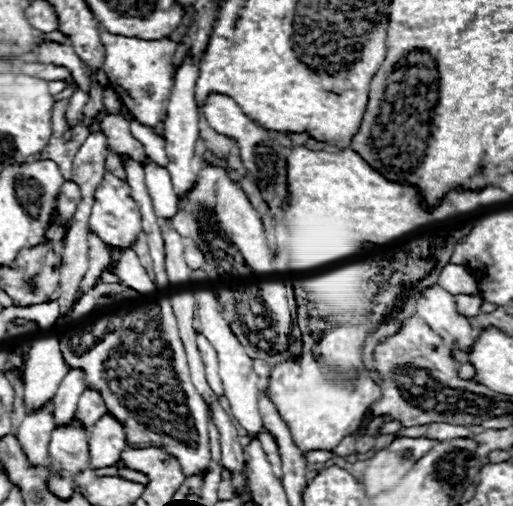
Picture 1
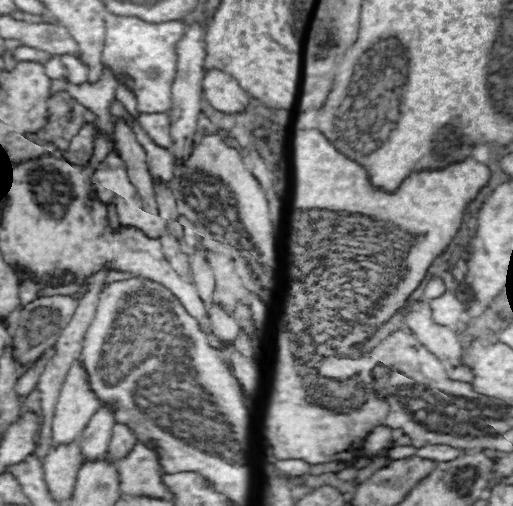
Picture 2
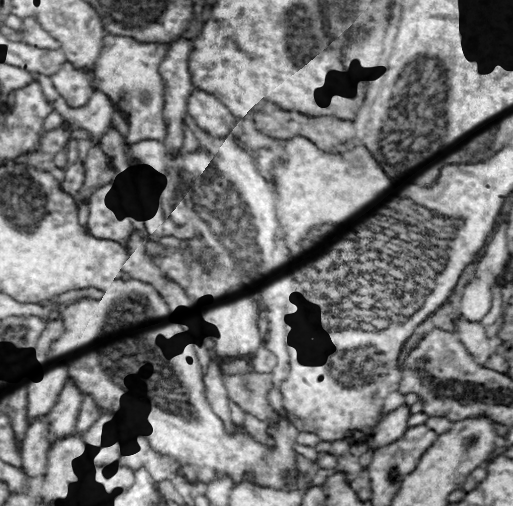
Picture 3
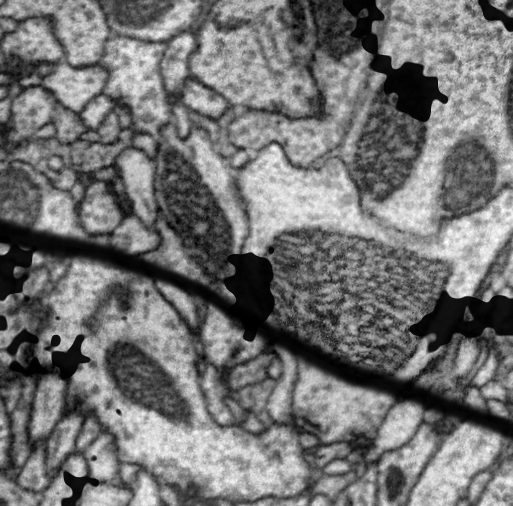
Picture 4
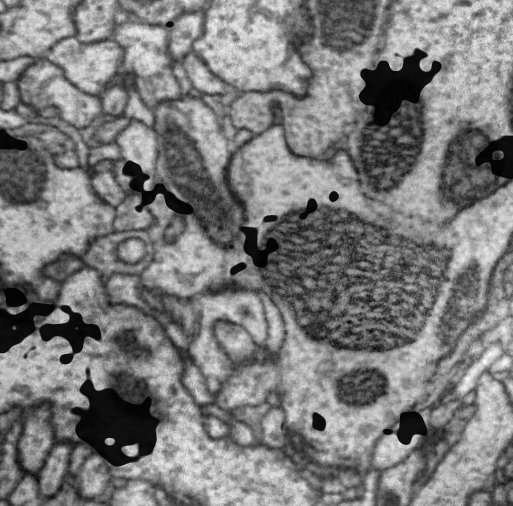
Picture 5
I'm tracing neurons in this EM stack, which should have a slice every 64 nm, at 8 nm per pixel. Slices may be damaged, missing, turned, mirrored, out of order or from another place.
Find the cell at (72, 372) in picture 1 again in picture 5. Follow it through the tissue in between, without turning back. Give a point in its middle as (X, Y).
(57, 465)

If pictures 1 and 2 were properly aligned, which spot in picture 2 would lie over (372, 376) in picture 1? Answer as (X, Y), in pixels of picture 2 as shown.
(369, 396)

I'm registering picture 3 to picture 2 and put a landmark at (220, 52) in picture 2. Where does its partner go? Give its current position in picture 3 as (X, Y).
(208, 77)

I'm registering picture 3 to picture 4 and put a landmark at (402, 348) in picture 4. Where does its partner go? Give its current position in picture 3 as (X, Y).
(413, 301)

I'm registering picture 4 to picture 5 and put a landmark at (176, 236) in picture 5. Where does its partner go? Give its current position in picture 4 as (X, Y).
(170, 255)

